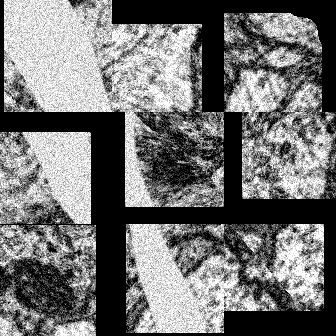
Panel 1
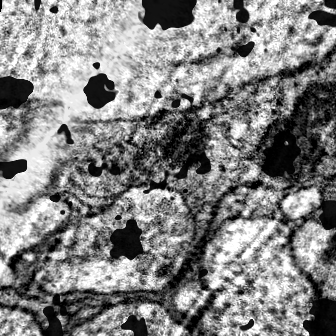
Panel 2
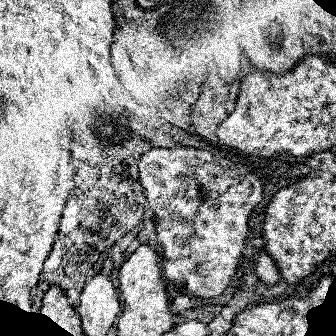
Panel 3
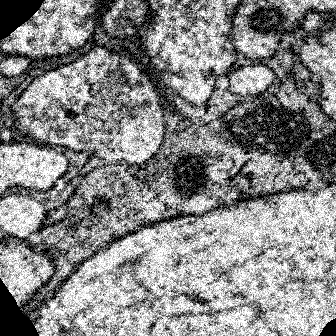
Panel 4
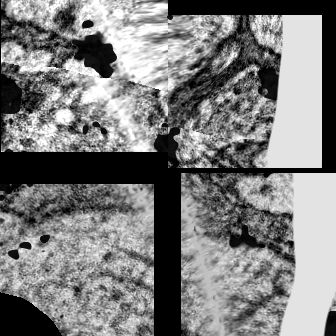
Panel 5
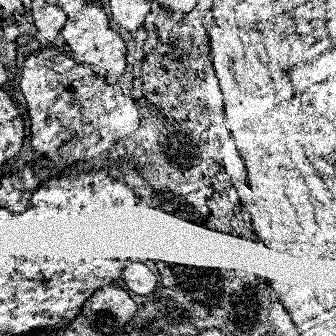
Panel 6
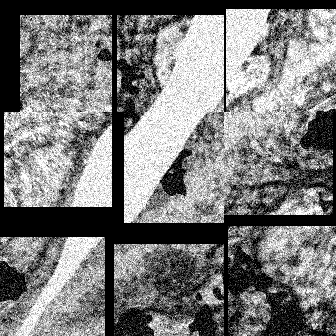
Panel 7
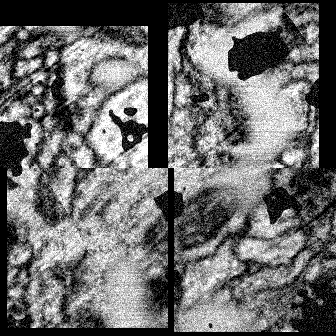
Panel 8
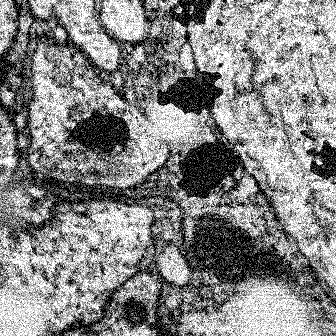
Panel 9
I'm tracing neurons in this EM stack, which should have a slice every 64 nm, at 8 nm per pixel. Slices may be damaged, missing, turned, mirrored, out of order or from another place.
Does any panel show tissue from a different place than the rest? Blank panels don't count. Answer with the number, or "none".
8

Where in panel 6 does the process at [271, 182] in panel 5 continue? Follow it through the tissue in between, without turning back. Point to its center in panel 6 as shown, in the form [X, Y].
[130, 12]

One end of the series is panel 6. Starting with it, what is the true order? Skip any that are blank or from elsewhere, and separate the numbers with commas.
6, 4, 3, 9, 2, 1, 7, 5

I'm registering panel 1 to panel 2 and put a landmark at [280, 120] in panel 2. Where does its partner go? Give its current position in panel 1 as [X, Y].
[19, 262]

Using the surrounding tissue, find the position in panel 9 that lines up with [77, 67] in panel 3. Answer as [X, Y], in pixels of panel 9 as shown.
[261, 173]

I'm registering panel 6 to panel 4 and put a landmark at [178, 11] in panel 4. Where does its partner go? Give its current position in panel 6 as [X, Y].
[49, 263]

